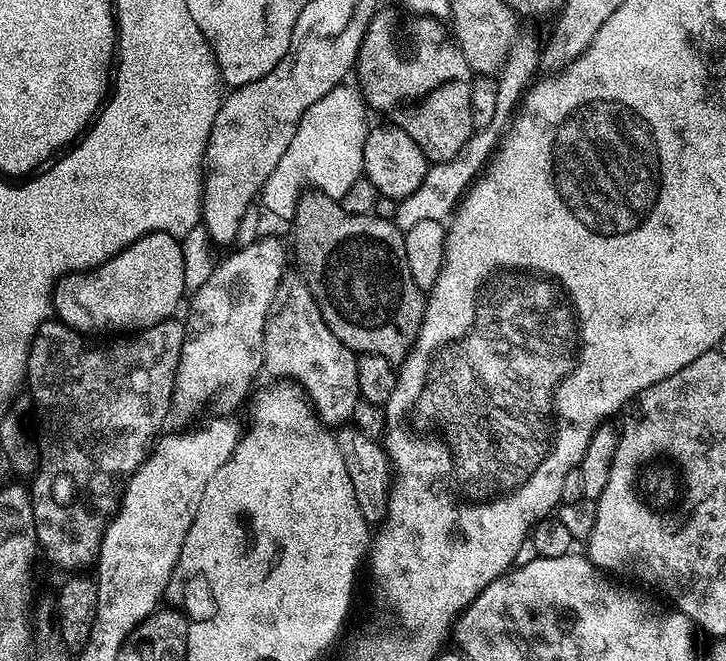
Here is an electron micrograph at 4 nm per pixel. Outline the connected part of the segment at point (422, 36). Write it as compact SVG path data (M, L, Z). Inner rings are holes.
M400 6L381 7L372 16L356 55L354 69L354 80L356 76L355 83L364 97L364 103L373 113L381 112L397 128L406 130L406 134L418 142L422 154L432 164L452 160L454 154L466 146L474 131L470 114L470 90L474 73L449 29L440 24L443 23L437 17L409 12Z

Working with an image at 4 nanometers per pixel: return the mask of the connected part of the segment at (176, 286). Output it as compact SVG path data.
M151 232L98 268L68 273L52 291L52 303L57 319L76 332L126 334L171 319L185 296L181 241L169 232Z

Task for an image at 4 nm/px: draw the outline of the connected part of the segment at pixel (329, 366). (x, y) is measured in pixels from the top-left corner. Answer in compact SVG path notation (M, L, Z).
M296 270L285 271L276 287L264 327L263 371L269 372L272 378L299 384L325 424L344 426L351 421L355 407L362 400L356 358L357 353L334 338L334 330L326 326L304 277Z

